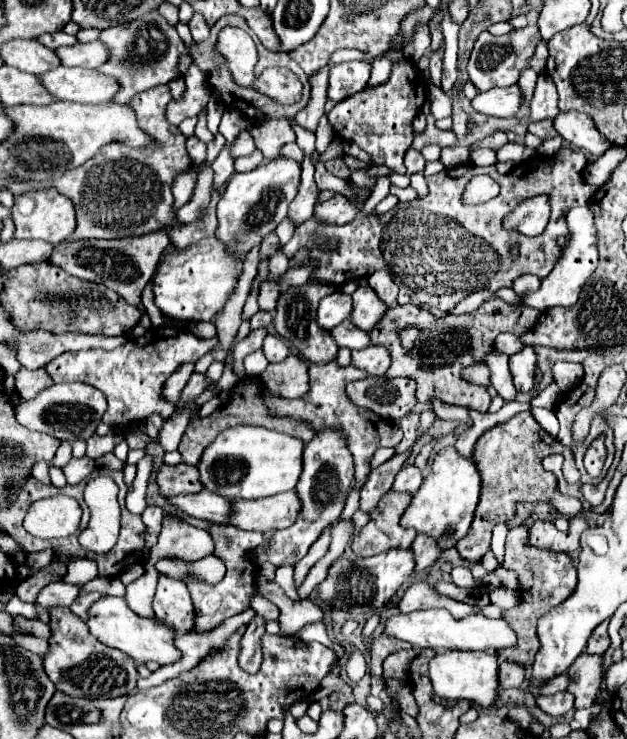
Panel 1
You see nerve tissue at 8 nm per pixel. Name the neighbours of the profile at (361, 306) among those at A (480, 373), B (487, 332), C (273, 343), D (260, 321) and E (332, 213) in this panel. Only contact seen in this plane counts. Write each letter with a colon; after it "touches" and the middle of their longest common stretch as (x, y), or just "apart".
A: apart
B: touches (381, 320)
C: apart
D: apart
E: apart

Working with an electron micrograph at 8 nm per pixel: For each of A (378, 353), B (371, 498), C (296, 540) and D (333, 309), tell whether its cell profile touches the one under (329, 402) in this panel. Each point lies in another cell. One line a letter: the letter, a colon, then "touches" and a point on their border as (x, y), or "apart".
A: touches (360, 368)
B: touches (366, 481)
C: touches (347, 447)
D: apart

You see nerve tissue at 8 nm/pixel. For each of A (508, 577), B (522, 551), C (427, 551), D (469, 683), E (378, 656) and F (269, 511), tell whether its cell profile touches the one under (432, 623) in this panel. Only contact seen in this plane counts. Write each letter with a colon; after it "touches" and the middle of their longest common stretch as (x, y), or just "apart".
A: apart
B: touches (515, 633)
C: apart
D: touches (469, 650)
E: touches (400, 639)
F: apart

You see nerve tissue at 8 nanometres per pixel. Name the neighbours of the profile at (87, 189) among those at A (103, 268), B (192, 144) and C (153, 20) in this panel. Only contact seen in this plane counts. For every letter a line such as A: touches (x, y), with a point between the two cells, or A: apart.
A: touches (127, 237)
B: touches (187, 152)
C: touches (145, 90)

